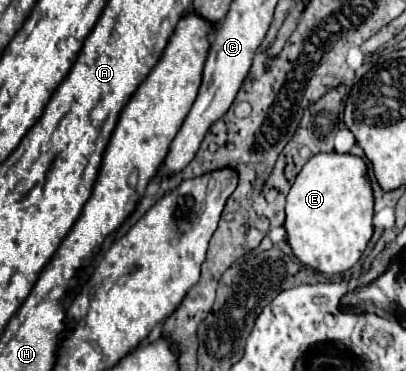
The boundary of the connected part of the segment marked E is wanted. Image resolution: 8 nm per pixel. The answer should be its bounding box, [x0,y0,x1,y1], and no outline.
[286,153,374,273]

